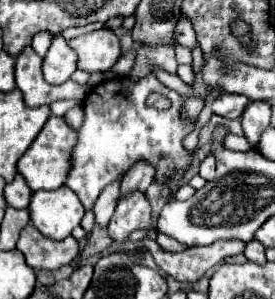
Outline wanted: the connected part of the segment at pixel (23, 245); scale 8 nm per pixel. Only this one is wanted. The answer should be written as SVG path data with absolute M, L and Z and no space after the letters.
M31 224L21 230L17 250L25 254L25 260L33 270L55 270L59 266L71 264L79 254L79 246L73 236L65 240L45 238Z

